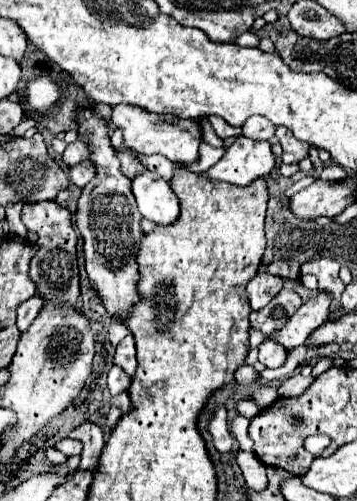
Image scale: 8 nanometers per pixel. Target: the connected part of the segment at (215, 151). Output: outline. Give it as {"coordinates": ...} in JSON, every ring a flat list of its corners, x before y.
{"coordinates":[[229,137,224,140,224,149,223,148,214,148,210,147,209,144,202,142,199,146,199,158,197,161,192,163,192,166,186,166,189,171,195,173,203,173,207,171,210,167,215,165,223,153,228,149,228,147,235,141,234,137]]}

